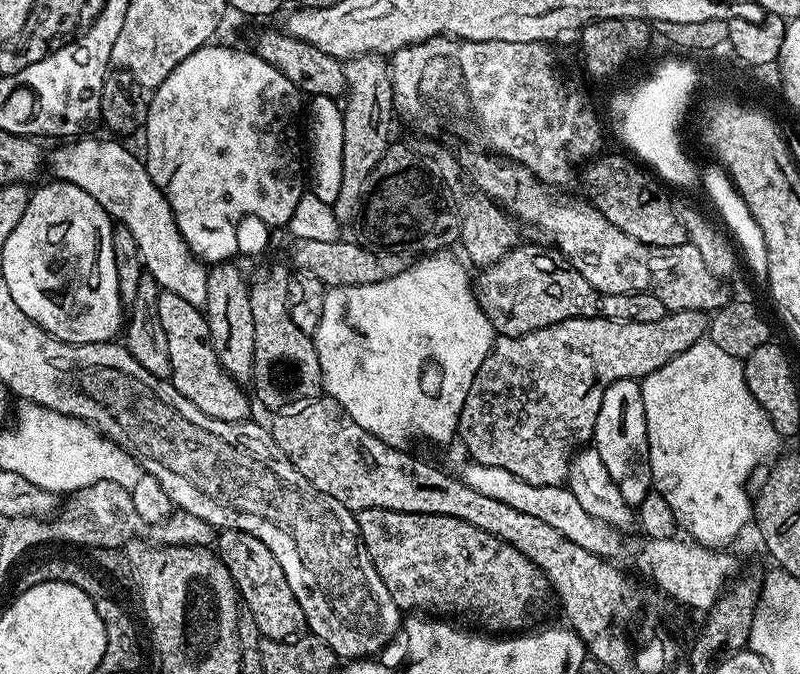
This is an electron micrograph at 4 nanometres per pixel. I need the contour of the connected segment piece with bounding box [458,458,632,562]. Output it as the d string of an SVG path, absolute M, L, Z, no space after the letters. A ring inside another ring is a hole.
M465 459L465 464L458 471L458 478L470 490L478 490L478 494L486 494L486 498L494 498L498 502L506 502L506 506L514 506L514 510L522 510L522 514L531 514L534 518L554 526L558 534L566 534L570 542L582 546L582 550L590 550L604 560L619 561L619 556L628 556L632 550L627 545L628 538L624 537L616 528L606 526L594 514L590 514L578 503L578 498L566 486L558 484L543 484L534 486L530 482L522 482L510 470L498 470L498 466L482 466L474 459Z

